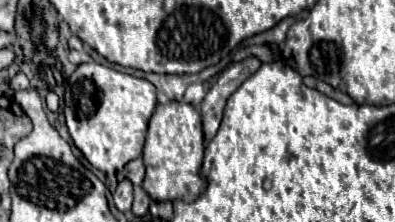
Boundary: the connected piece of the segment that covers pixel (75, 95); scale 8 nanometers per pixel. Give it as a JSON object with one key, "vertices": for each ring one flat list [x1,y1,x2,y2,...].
{"vertices":[[96,62,80,64,68,78,64,102,70,136,94,168,102,170,102,158,106,158,116,170,122,170,124,164,142,156,148,120,158,104,156,88,148,80,122,74]]}

